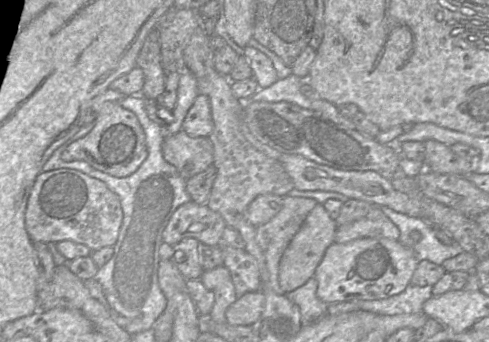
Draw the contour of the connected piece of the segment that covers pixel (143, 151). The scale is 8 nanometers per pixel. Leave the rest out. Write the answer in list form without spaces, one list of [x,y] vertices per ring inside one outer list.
[[[106,101],[94,123],[92,130],[85,136],[64,143],[62,159],[86,161],[92,167],[115,177],[133,174],[148,156],[146,135],[136,114],[117,101]]]

